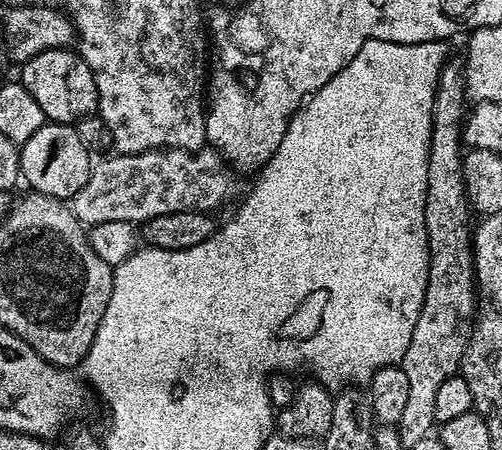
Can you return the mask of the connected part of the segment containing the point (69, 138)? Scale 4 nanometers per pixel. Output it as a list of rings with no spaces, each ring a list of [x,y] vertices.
[[[45,122],[44,127],[20,147],[20,174],[23,182],[28,182],[32,186],[29,188],[38,195],[71,201],[78,189],[86,185],[93,166],[93,156],[82,145],[75,126],[66,123]]]

